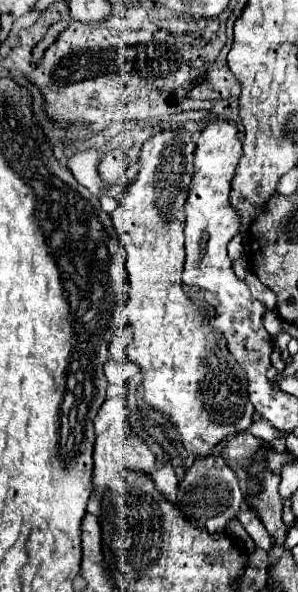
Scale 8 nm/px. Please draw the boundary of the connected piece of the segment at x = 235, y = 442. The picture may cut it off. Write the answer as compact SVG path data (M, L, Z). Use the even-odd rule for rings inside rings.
M241 433L229 441L229 445L223 449L223 457L227 459L231 469L247 469L253 463L253 455L263 445L261 439Z

